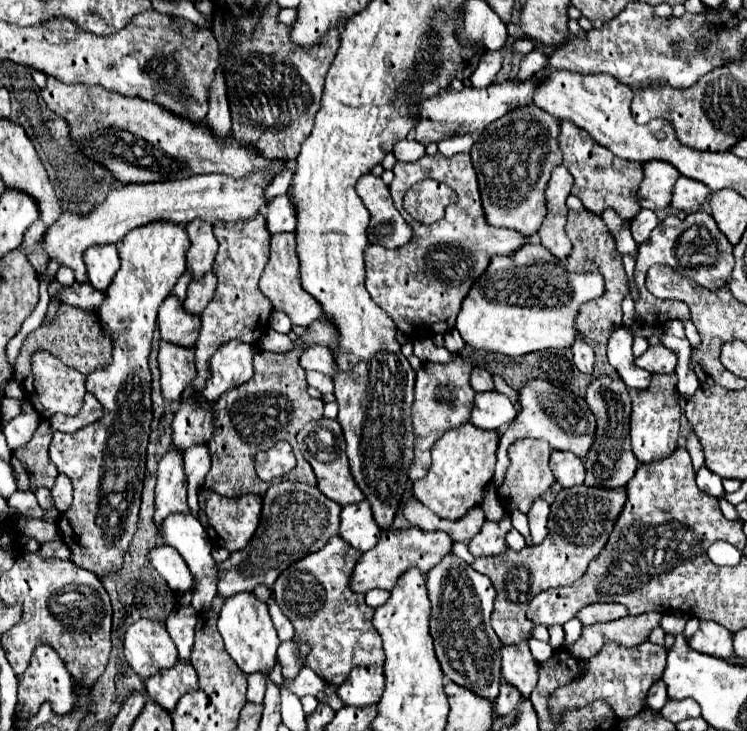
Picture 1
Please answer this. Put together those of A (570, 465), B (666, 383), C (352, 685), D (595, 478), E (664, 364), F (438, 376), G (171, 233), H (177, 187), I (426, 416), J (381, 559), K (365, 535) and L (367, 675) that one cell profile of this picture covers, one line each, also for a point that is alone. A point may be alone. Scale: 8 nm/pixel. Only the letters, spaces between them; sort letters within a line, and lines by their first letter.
A
B
C L
D
E
F I
G
H
J
K

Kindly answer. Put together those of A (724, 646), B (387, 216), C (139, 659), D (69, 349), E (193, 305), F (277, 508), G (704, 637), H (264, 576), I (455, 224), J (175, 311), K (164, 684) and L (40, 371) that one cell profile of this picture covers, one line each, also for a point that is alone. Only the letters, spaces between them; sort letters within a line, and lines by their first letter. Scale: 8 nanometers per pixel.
A G
B
C
D
E
F H
I
J
K
L

